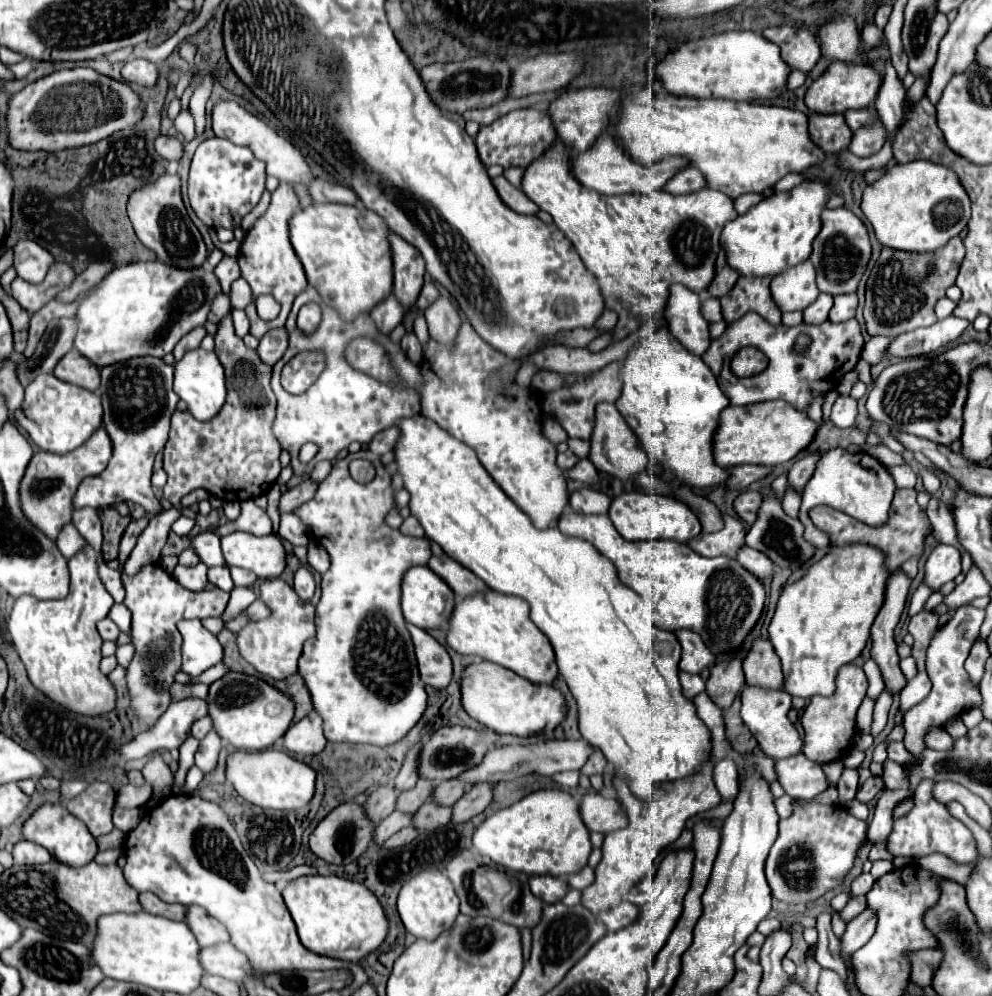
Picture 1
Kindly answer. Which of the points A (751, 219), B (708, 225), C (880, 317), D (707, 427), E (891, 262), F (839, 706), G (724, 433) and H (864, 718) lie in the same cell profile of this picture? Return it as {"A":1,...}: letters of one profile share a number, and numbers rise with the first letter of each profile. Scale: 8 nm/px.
{"A":1,"B":2,"C":3,"D":4,"E":3,"F":5,"G":6,"H":7}

